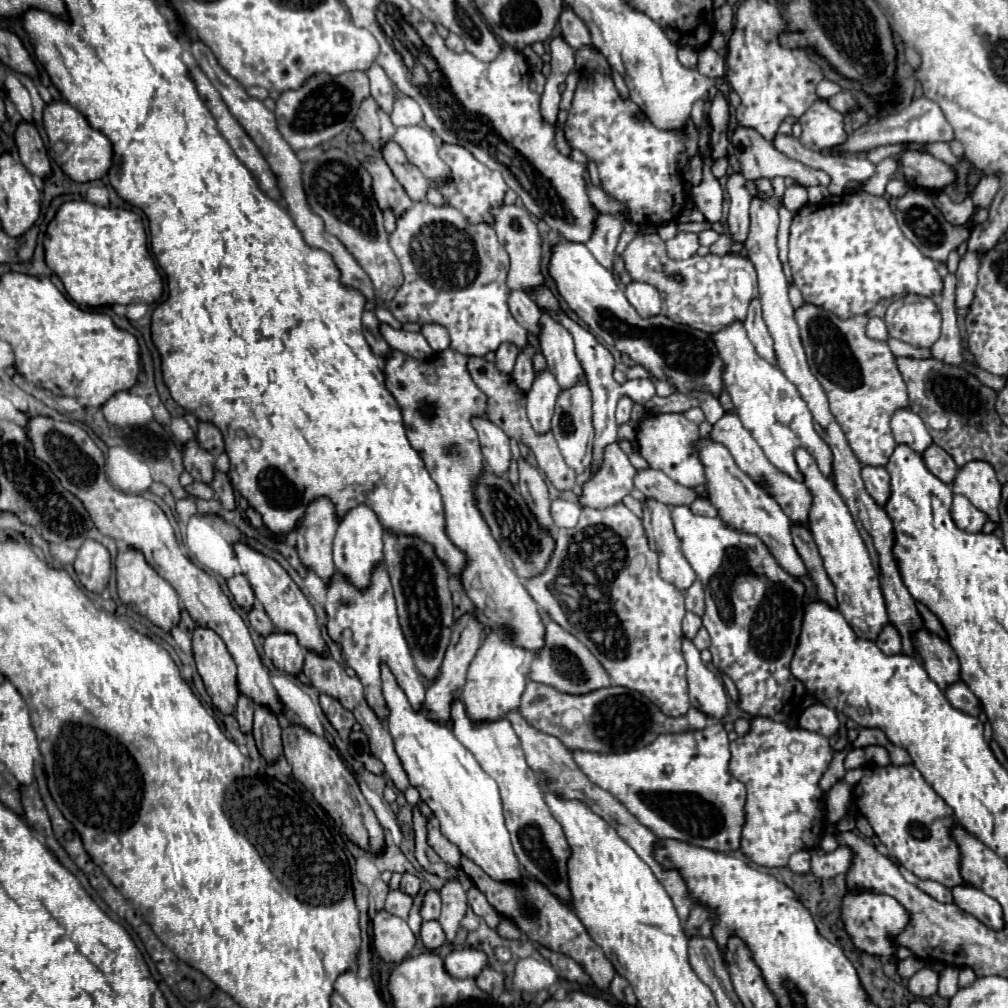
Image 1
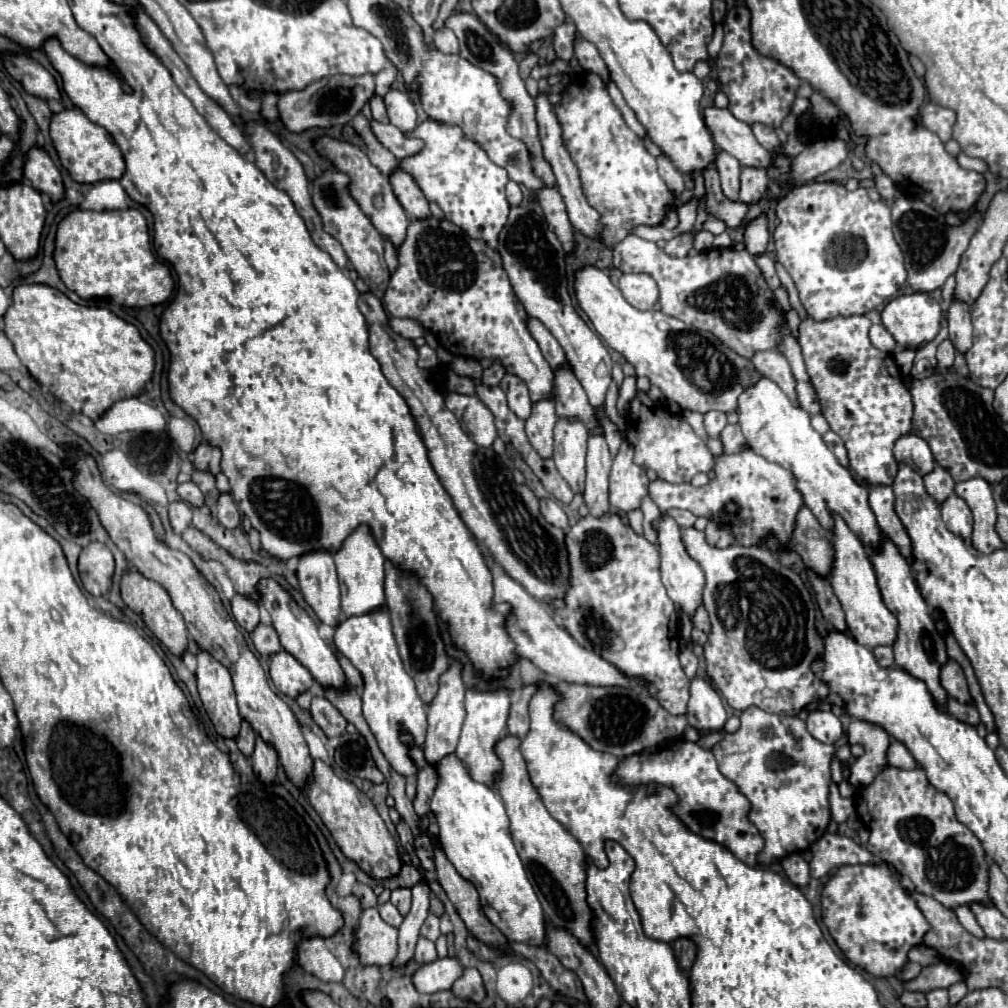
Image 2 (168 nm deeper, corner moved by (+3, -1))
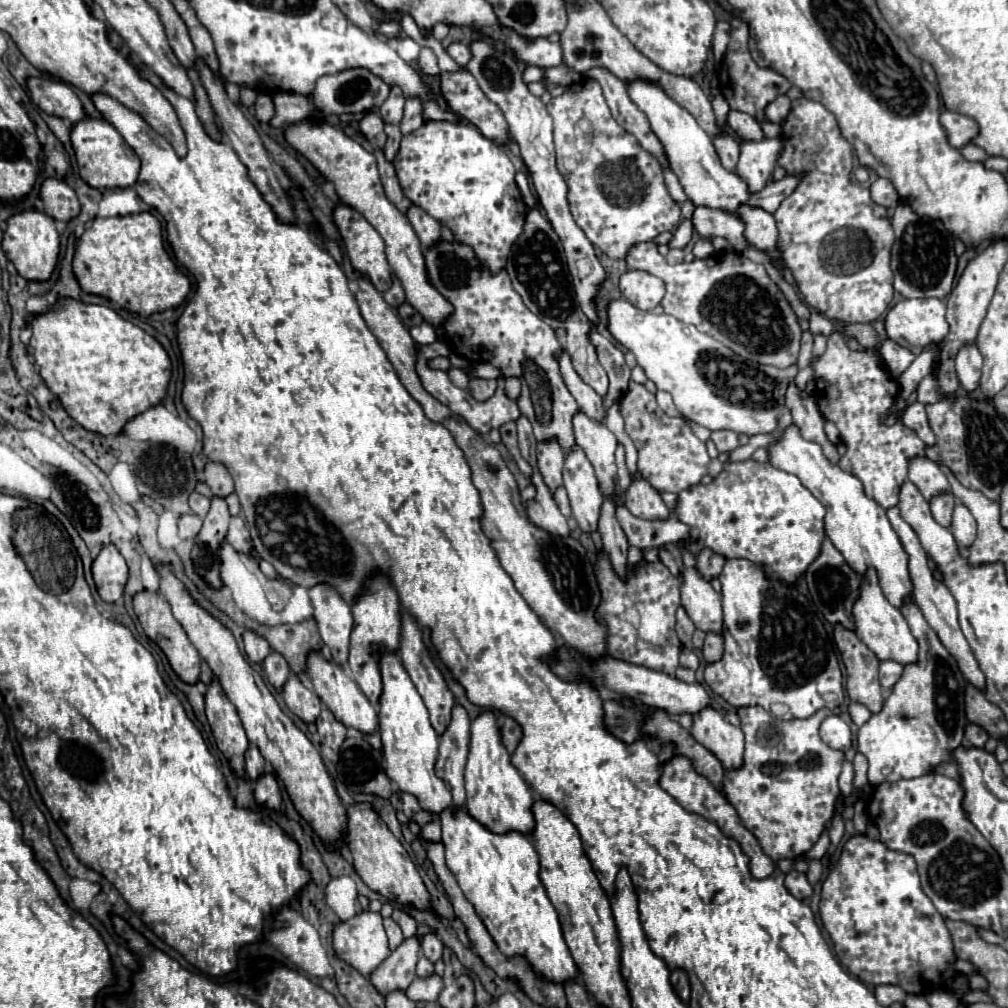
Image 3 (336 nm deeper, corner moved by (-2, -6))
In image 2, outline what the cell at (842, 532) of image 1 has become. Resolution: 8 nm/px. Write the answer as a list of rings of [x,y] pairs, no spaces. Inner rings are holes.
[[[831,515],[833,517],[833,531],[831,531],[831,545],[833,545],[833,565],[829,573],[829,581],[833,585],[833,591],[845,611],[847,619],[847,631],[855,637],[857,643],[873,649],[879,645],[893,645],[895,635],[897,635],[897,619],[895,615],[885,607],[873,565],[867,559],[865,547],[861,539],[847,527],[843,517]]]

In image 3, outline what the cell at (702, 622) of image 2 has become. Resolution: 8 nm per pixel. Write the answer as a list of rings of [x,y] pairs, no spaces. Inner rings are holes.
[[[708,632],[708,634],[706,634],[706,640],[704,640],[704,646],[702,646],[702,654],[704,654],[706,662],[708,662],[708,664],[710,664],[710,662],[718,662],[718,658],[722,658],[722,650],[724,650],[722,636]]]

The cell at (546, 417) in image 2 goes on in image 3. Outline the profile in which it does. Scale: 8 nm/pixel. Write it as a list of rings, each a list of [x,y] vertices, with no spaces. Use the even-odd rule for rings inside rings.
[[[556,440],[538,444],[536,448],[536,460],[538,460],[538,470],[546,482],[546,486],[550,486],[550,492],[554,492],[558,486],[562,486],[562,468],[564,468],[564,452],[558,446]]]

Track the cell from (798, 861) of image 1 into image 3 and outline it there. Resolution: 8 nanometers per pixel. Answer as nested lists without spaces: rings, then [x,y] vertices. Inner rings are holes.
[[[790,870],[786,874],[786,880],[784,880],[784,886],[790,890],[790,894],[794,894],[794,898],[798,900],[806,900],[812,896],[812,886],[808,884],[806,880],[806,874],[800,874],[796,870]]]

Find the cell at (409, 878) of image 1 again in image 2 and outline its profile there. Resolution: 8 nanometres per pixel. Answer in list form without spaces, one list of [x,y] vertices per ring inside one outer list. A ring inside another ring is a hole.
[[[397,887],[397,889],[393,889],[391,903],[401,911],[401,915],[407,915],[409,907],[411,907],[411,889],[409,887]]]

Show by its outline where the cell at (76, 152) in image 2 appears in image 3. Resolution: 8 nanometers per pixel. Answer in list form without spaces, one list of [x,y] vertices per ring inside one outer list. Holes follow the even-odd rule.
[[[84,118],[72,128],[72,146],[76,152],[78,172],[86,184],[92,188],[128,188],[134,186],[140,172],[140,158],[124,142],[120,132],[102,118]]]

